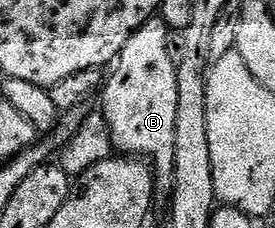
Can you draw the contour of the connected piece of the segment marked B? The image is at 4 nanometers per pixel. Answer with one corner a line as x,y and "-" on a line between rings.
162,18
146,20
146,22
132,34
127,45
121,50
118,60
114,61
113,67
110,69
110,71
112,70
111,76
109,72
101,89
101,97
103,96
101,111
105,122
109,122
109,130
113,134
115,152
127,158
142,158
148,161
155,173
156,189
158,189
160,193
164,192
164,194
170,193
175,187
175,151
177,150
177,74
179,73
179,69
173,62
173,58
169,58
170,33
171,29
167,27
167,23

